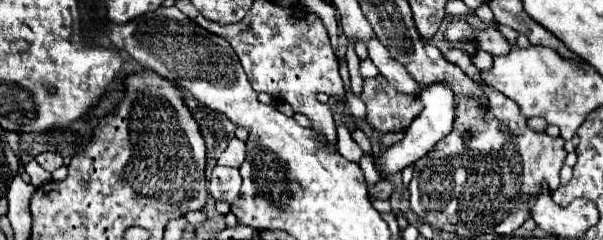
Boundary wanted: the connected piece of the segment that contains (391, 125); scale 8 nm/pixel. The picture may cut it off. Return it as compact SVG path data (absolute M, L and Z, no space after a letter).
M383 75L365 79L361 99L367 105L367 117L365 117L367 123L383 133L391 133L391 131L399 131L399 129L407 127L415 119L415 115L419 115L419 111L423 109L423 107L419 107L419 97L411 99L411 95L399 95L399 91L395 91Z

